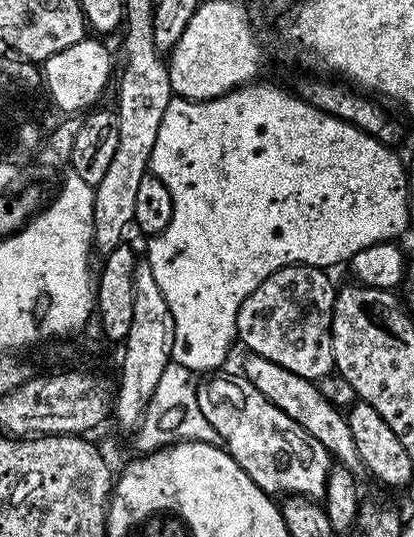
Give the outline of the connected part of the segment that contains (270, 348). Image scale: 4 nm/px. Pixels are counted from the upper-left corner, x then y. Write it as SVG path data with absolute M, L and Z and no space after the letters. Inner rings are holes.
M287 265L274 275L265 279L263 285L255 289L242 303L236 316L236 336L239 344L245 345L248 353L256 353L259 357L270 359L271 362L284 367L296 375L305 377L312 382L319 382L334 369L332 354L332 308L336 302L337 290L332 289L332 281L325 270L314 265Z

